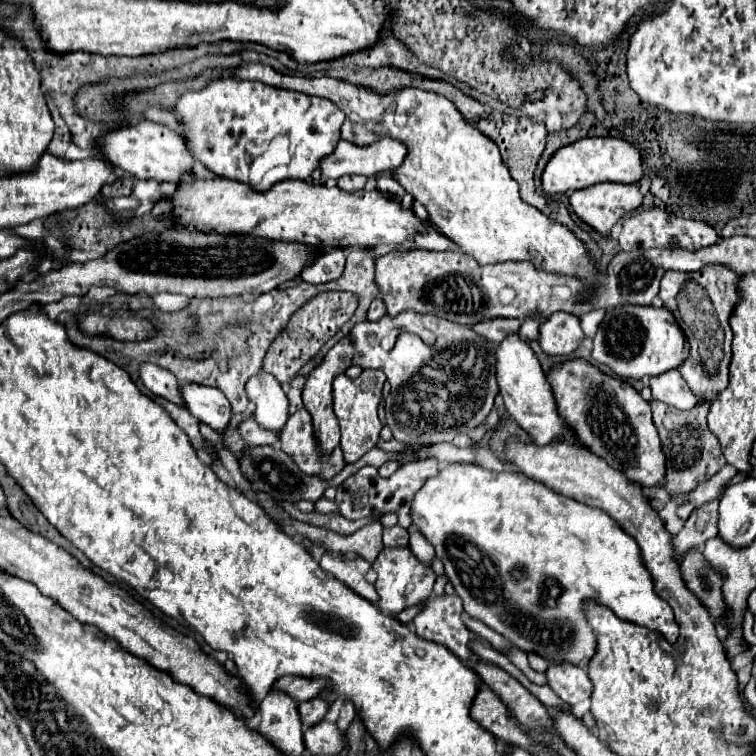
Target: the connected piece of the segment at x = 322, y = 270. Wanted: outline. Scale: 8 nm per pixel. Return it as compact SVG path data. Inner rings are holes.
M336 249L332 253L322 253L318 259L308 263L308 267L302 269L300 277L310 283L324 283L338 279L344 271L344 253L342 249Z

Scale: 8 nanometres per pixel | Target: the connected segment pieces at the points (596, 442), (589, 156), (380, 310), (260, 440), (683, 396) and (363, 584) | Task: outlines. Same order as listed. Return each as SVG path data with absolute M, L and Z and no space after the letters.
M580 357L556 363L546 379L552 387L558 415L574 431L582 445L590 447L590 451L606 459L612 467L620 469L630 481L636 481L642 487L664 485L666 459L658 431L652 423L650 403L646 403L632 385L620 377L602 373L598 367Z
M592 137L564 145L550 157L542 173L542 189L546 193L568 193L604 181L636 183L642 175L640 153L628 141L614 137Z
M378 297L378 299L372 301L372 305L370 305L370 309L368 309L368 321L378 321L378 319L384 317L384 315L386 315L386 307L384 307L382 299Z
M246 419L238 425L238 433L240 437L248 443L248 445L276 445L278 435L272 435L272 431L260 431L260 427L256 427L256 423L252 419Z
M678 369L650 377L650 389L652 389L652 399L668 403L682 411L692 409L694 405L700 403L700 399L694 397L694 393L690 391L688 383L684 381Z
M324 553L320 557L320 567L324 567L324 571L332 573L336 579L344 581L348 587L352 587L352 591L356 591L364 599L368 599L372 603L378 601L374 585L370 585L364 579L364 573L370 569L370 563L366 563L362 557L356 557L354 561L348 561L344 555Z

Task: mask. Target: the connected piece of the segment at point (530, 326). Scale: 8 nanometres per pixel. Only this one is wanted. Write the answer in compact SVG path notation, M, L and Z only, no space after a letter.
M532 315L532 317L524 317L524 323L522 323L520 331L518 331L520 337L526 339L526 341L536 339L536 337L538 337L538 325L540 325L540 319L538 319L536 315Z

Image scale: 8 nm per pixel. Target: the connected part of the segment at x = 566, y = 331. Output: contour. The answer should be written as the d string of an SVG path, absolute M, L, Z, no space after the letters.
M552 313L540 325L540 347L546 355L568 355L584 339L580 321L570 313Z

